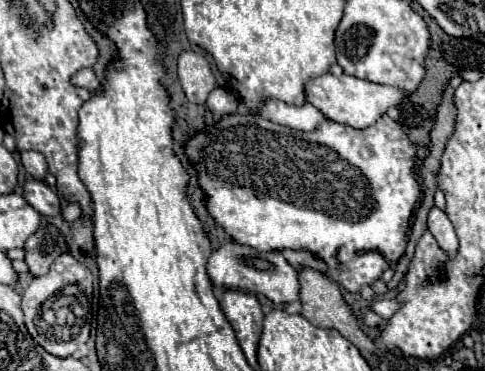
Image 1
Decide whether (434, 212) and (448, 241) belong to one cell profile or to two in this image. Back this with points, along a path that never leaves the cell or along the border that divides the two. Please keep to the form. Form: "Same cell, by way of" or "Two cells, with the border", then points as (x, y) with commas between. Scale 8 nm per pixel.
Same cell, by way of (445, 225)

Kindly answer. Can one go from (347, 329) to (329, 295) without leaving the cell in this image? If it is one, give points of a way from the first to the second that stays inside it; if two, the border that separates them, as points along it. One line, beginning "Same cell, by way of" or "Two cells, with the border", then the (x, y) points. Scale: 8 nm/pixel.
Same cell, by way of (329, 314)

